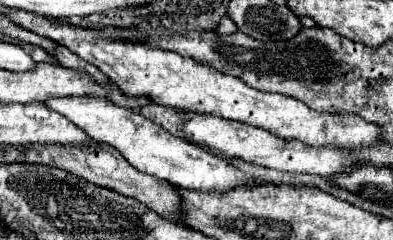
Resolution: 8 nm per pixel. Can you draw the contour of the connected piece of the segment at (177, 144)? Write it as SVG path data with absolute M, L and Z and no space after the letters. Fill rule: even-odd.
M52 98L46 102L46 106L66 116L70 122L82 128L92 140L106 142L112 148L116 148L136 170L142 170L154 178L162 178L180 188L202 192L228 192L236 188L236 184L238 186L258 184L258 180L248 178L242 170L234 168L232 164L222 162L220 158L190 144L188 140L172 136L162 126L154 124L142 114L132 112L128 108L120 108L106 98Z

